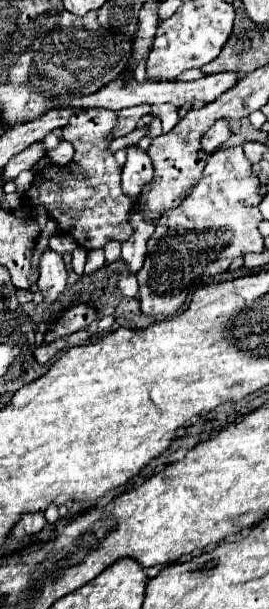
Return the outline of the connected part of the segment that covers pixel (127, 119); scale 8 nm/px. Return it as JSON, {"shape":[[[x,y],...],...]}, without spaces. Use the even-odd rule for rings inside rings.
{"shape":[[[140,104],[130,108],[118,111],[117,126],[113,131],[113,137],[118,138],[127,135],[136,129],[136,125],[142,116],[149,114],[151,106],[149,104]]]}

